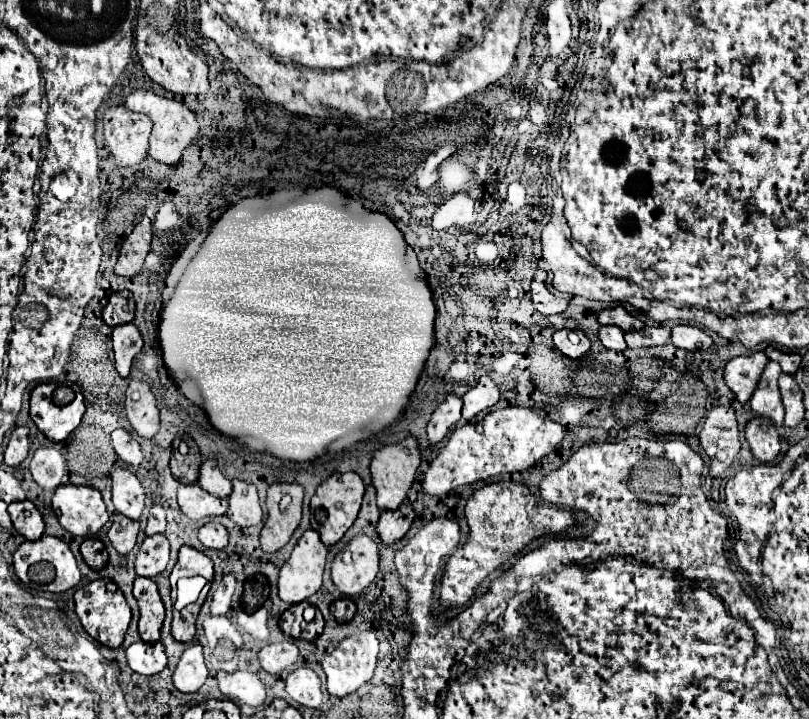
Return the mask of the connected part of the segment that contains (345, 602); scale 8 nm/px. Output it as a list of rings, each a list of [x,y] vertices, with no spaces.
[[[339,599],[331,605],[331,613],[333,617],[339,621],[339,623],[345,623],[345,621],[351,621],[353,615],[355,615],[355,603],[351,599]]]

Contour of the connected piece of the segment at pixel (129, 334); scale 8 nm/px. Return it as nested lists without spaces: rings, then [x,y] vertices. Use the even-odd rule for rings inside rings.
[[[125,323],[125,325],[113,327],[111,341],[113,341],[113,361],[115,361],[115,367],[117,367],[121,377],[127,377],[129,369],[131,369],[131,363],[133,363],[133,357],[143,347],[141,333],[139,333],[139,329],[133,323]]]

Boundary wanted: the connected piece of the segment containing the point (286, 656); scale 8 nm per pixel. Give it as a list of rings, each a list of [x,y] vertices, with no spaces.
[[[283,641],[283,643],[273,643],[273,645],[265,645],[259,651],[259,661],[261,667],[267,673],[281,673],[283,669],[291,667],[299,657],[299,649],[295,645],[295,641]]]

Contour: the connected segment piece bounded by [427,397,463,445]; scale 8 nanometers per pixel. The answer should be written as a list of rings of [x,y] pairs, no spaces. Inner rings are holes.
[[[447,397],[445,403],[441,403],[435,411],[433,411],[433,417],[427,425],[427,437],[429,437],[429,443],[435,445],[439,443],[451,425],[455,425],[459,419],[461,419],[461,399],[459,397]]]

